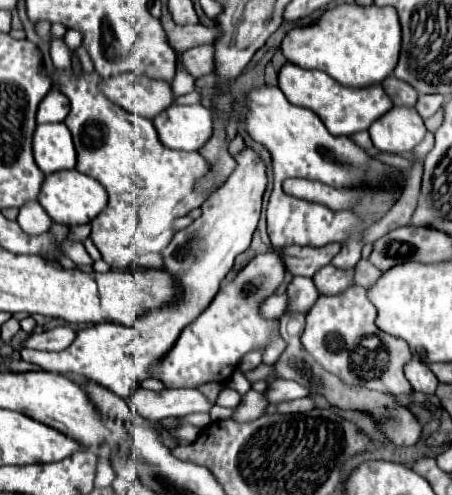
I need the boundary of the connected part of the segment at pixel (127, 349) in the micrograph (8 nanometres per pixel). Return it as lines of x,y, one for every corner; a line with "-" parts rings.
248,146
234,156
236,168
228,180
202,204
202,216
196,218
188,228
174,234
168,248
162,252
164,268
184,286
184,296
178,304
152,310
144,318
138,318
132,328
116,326
120,330
110,332
108,324
94,324
90,328
78,330
76,340
62,352
42,352
32,348
22,348
20,356
26,362
50,368
50,372
74,372
80,374
110,392
128,398
138,388
140,382
150,378
150,364
158,362
178,340
182,328
202,314
208,302
216,296
220,282
230,272
234,258
242,254
252,240
262,212
262,196
268,186
266,164

